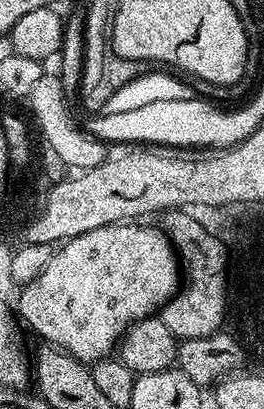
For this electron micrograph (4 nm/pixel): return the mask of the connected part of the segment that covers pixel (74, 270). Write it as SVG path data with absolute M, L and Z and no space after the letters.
M146 222L105 224L96 230L88 230L88 234L65 241L38 276L21 285L16 312L21 323L25 327L27 324L42 342L63 348L69 356L75 356L90 366L96 360L107 359L115 351L130 325L153 317L166 301L178 295L178 272L180 276L179 253L161 227L149 228Z

